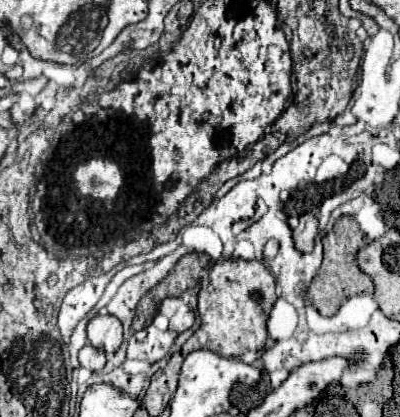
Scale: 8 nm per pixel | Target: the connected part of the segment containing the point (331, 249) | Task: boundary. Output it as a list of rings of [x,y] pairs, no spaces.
[[[343,217],[333,231],[335,233],[323,237],[323,267],[307,289],[307,301],[327,317],[331,317],[347,297],[357,293],[373,293],[373,281],[355,263],[355,253],[365,247],[365,235],[361,233],[359,225],[355,219],[347,221],[347,217]]]

